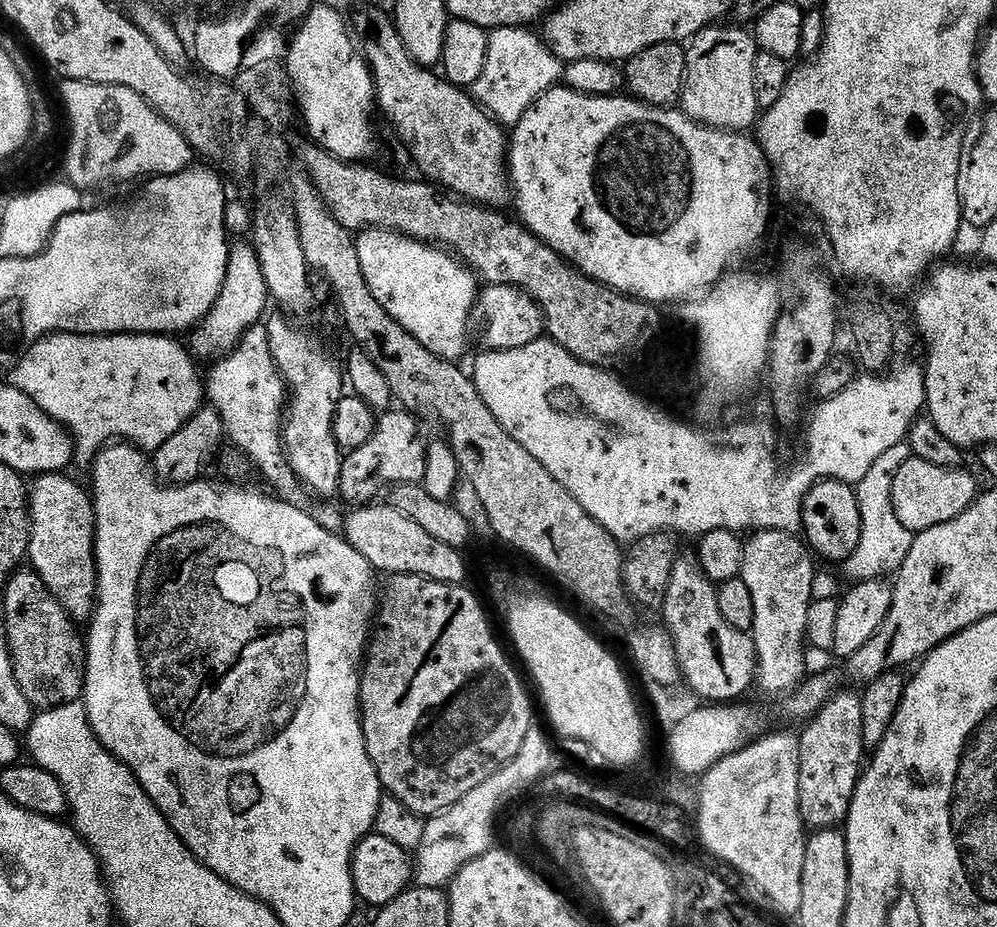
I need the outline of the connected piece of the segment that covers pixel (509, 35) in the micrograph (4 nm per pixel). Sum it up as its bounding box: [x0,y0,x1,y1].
[470,28,562,122]

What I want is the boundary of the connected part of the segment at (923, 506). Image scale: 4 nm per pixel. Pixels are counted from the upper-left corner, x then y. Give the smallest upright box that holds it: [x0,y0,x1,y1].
[888,458,977,534]

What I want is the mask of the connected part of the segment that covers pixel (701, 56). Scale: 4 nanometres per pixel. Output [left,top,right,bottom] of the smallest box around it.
[678,28,750,130]

